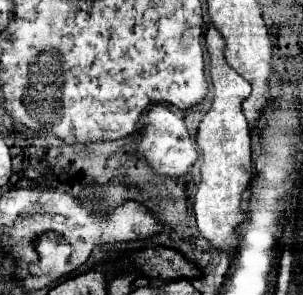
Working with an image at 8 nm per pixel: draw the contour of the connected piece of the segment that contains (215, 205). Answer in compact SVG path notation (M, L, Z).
M210 26L206 32L206 48L210 56L210 78L214 86L212 108L204 114L196 144L202 152L202 182L198 184L196 194L196 222L200 234L218 250L234 254L238 248L236 226L246 220L246 212L240 208L242 192L252 182L252 150L250 150L250 128L242 112L242 102L250 96L250 84L234 72L224 60L224 40L220 32Z

